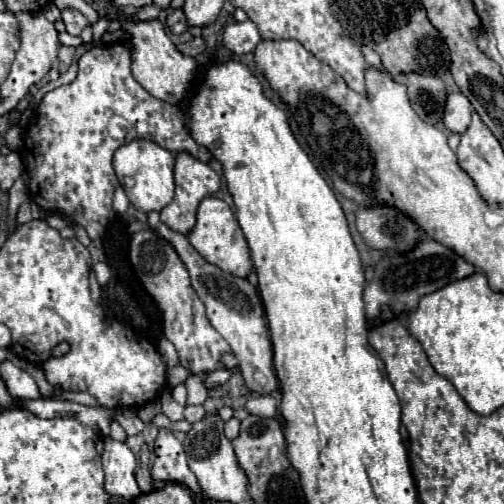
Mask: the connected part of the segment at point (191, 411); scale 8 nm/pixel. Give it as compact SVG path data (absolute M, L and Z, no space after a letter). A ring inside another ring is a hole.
M187 405L185 411L183 411L183 415L185 415L185 421L197 423L199 419L205 417L205 409L203 409L203 405Z

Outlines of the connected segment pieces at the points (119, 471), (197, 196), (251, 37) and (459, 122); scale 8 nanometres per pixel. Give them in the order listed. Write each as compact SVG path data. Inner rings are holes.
M105 439L103 451L103 473L105 473L105 491L109 495L119 495L125 499L135 499L141 489L135 481L135 455L125 443Z
M185 151L175 157L173 173L175 173L175 197L167 207L161 209L161 221L167 227L171 227L173 231L179 231L179 233L185 235L195 225L195 215L197 215L197 207L199 207L201 199L215 193L219 189L219 185L221 185L221 179L207 163L195 159L191 153L185 153Z
M243 21L243 23L231 23L225 27L223 33L223 45L233 53L233 55L245 55L251 53L257 43L261 41L259 31L253 21Z
M449 93L445 111L443 111L443 125L453 133L463 133L471 123L473 107L463 93Z

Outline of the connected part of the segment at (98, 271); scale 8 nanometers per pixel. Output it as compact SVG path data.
M97 262L93 265L93 270L95 271L97 282L103 291L102 298L105 299L106 296L104 293L104 288L106 287L111 276L110 267L106 262Z

